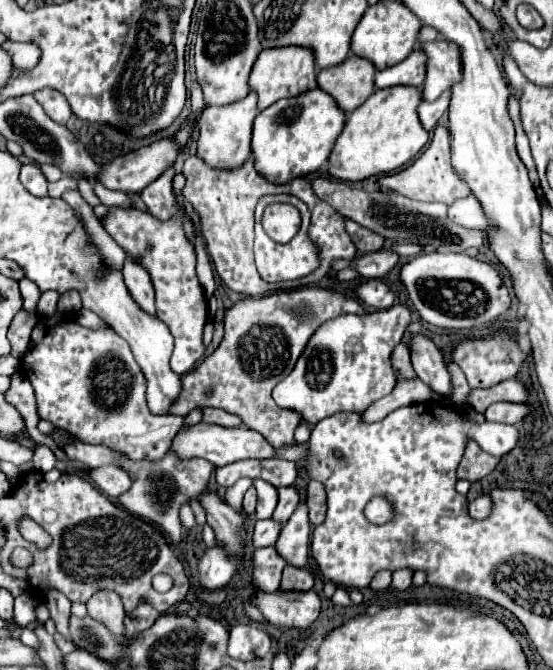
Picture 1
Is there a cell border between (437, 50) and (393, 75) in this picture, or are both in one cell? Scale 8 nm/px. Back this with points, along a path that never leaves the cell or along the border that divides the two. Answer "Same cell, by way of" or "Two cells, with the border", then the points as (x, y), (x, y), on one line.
Two cells, with the border (415, 48), (422, 49), (422, 51), (424, 51), (424, 53), (428, 56), (426, 78), (424, 84), (421, 87)

